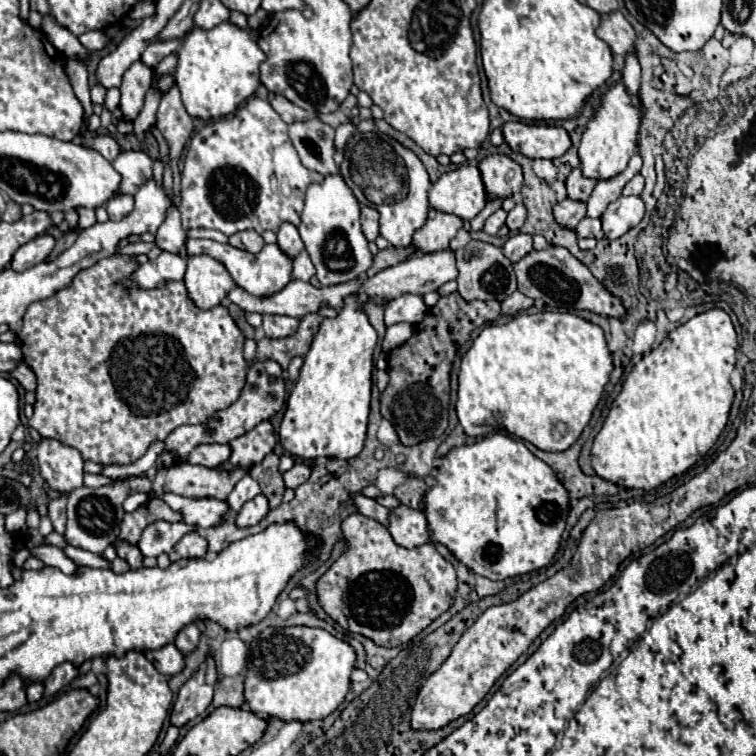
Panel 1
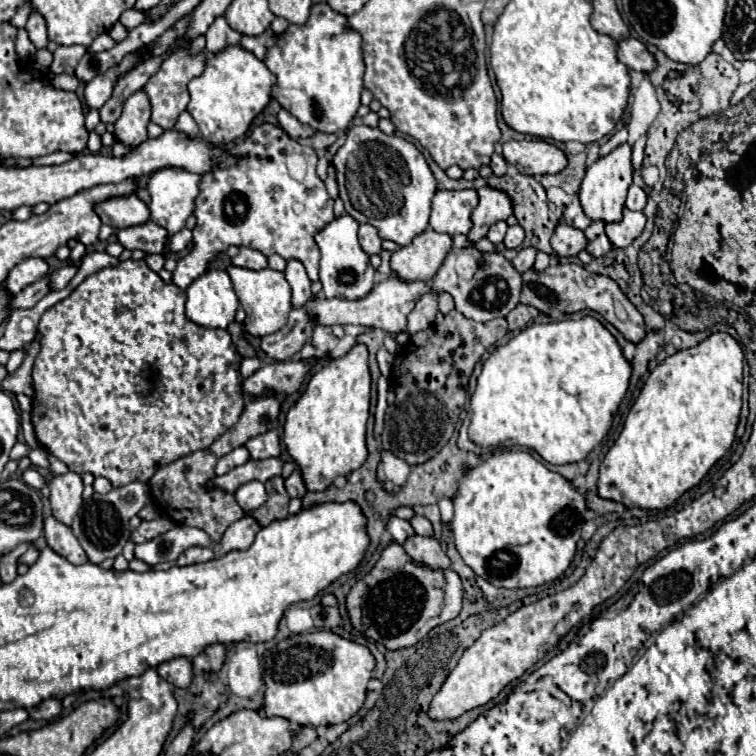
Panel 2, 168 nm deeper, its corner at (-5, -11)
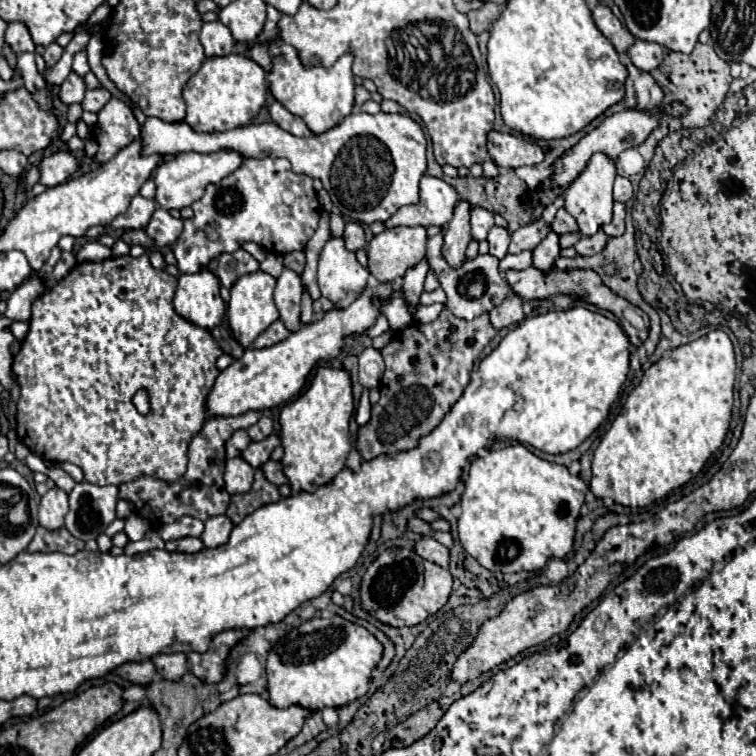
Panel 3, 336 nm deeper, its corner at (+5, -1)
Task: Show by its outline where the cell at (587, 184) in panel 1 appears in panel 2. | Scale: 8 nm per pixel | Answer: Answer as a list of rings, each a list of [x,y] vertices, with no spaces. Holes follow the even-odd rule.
[[[577,194],[573,196],[571,204],[565,206],[563,220],[565,220],[567,224],[571,224],[573,228],[579,228],[579,230],[585,230],[585,228],[591,224],[591,220],[585,216],[585,212],[583,212],[583,208],[581,208],[581,204],[579,204],[579,196],[577,196]]]

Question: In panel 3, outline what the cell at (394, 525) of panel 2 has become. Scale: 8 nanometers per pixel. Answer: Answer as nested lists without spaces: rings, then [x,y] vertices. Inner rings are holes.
[[[417,516],[409,518],[409,522],[407,522],[407,530],[415,532],[415,534],[421,534],[421,536],[429,536],[429,534],[431,534],[429,524],[427,524],[427,522],[423,522],[423,520],[419,520]]]

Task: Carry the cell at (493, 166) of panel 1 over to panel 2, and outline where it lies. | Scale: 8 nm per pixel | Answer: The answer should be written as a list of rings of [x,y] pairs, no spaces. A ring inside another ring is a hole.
[[[483,186],[477,190],[477,196],[479,196],[479,206],[471,214],[473,226],[471,226],[471,232],[467,234],[469,244],[475,244],[477,240],[485,238],[491,224],[495,224],[499,220],[507,220],[507,216],[511,216],[511,212],[513,212],[511,200],[507,198],[507,194],[503,194],[499,190]]]

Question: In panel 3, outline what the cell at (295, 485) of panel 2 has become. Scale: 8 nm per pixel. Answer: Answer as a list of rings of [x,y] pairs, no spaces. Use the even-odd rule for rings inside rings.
[[[269,460],[265,466],[263,466],[263,472],[267,476],[269,482],[273,482],[275,486],[281,486],[281,484],[287,484],[287,476],[283,474],[283,466],[281,462],[275,462],[275,460]]]

